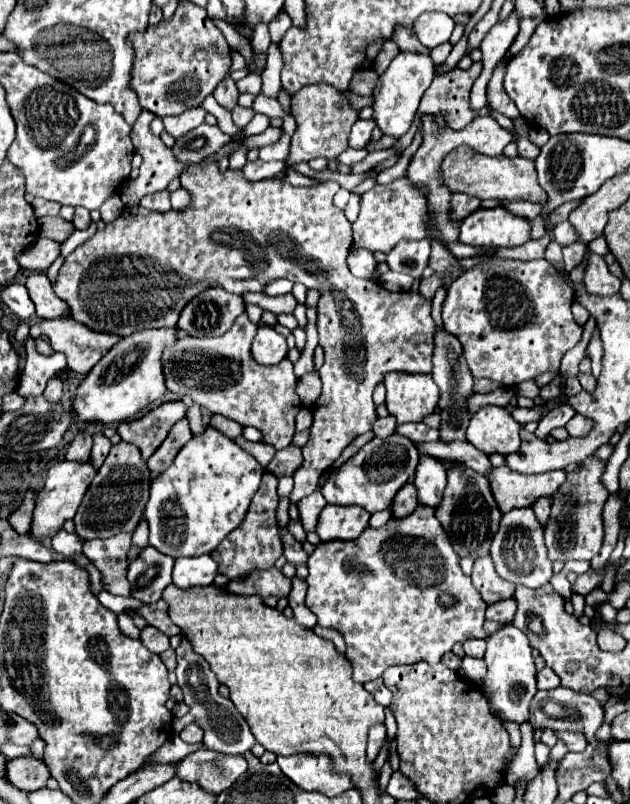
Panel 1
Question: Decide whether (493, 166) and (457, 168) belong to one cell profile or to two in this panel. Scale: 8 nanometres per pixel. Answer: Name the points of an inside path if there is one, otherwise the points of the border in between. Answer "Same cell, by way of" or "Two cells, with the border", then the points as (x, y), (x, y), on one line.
Same cell, by way of (475, 168)

